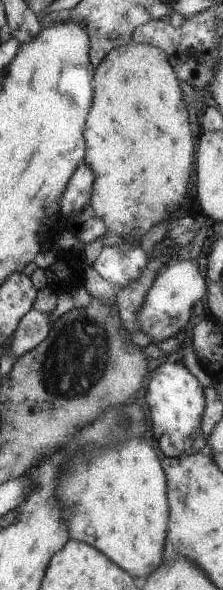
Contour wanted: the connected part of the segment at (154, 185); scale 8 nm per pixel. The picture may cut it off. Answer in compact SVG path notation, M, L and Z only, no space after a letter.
M149 43L119 45L107 52L94 68L94 75L92 76L93 102L91 102L91 108L89 108L89 114L87 114L87 120L85 120L85 132L83 132L83 136L85 136L85 164L95 174L89 206L94 210L96 217L104 222L105 234L116 236L117 240L138 241L151 226L167 217L173 210L178 207L181 208L181 204L184 206L187 201L184 194L187 190L187 178L189 178L189 172L191 172L191 162L194 161L194 145L178 82L171 65L168 63L167 55Z

